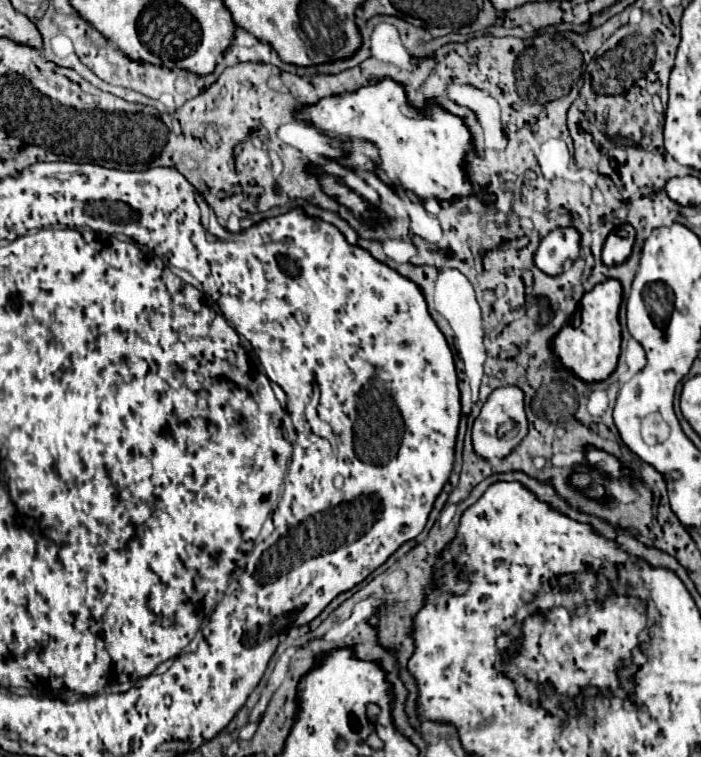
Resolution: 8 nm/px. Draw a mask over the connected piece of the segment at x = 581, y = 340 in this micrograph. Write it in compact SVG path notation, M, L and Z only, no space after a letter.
M607 279L603 283L597 283L597 287L585 293L581 299L579 321L567 323L553 339L553 351L559 363L571 369L579 379L587 383L607 379L617 365L619 345L621 345L621 325L617 319L621 295L623 295L623 289L617 279Z

